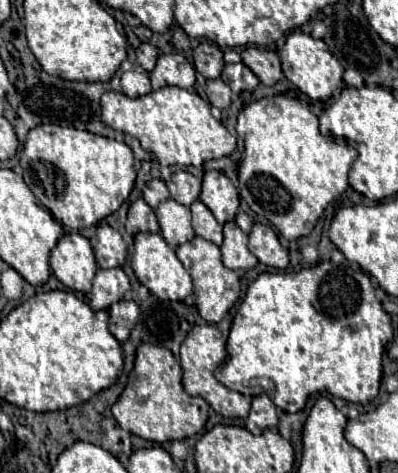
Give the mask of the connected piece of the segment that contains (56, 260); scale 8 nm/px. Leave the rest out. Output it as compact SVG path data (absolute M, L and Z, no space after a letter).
M76 231L58 239L50 255L50 267L68 289L80 293L90 293L92 279L98 269L90 241Z

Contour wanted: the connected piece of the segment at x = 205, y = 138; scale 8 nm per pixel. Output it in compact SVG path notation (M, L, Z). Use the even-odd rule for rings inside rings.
M164 87L136 99L118 91L106 91L100 99L100 107L102 121L108 127L136 137L142 143L142 149L156 155L160 165L202 167L206 161L226 157L236 149L236 137L212 117L206 101L194 91Z

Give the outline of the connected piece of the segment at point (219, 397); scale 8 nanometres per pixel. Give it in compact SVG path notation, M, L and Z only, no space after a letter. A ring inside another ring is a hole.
M196 325L184 339L180 347L180 365L182 365L182 385L188 395L202 397L204 401L210 403L210 407L224 415L224 417L246 417L250 411L250 397L232 391L224 387L220 381L216 381L214 371L216 367L224 361L226 357L226 339L222 333L216 329L216 325Z

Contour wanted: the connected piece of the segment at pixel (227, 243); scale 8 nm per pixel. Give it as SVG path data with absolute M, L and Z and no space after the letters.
M228 221L224 225L224 243L220 245L220 249L222 263L228 269L248 271L258 263L258 259L248 251L248 235L242 233L242 229L234 221Z

